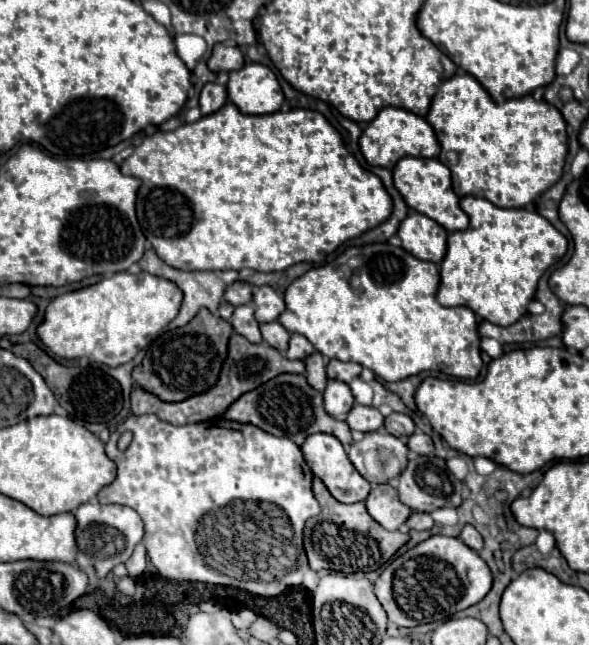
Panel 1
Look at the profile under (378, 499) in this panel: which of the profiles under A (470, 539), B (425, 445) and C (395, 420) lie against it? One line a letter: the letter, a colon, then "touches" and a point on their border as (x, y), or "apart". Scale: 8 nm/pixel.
A: apart
B: apart
C: apart

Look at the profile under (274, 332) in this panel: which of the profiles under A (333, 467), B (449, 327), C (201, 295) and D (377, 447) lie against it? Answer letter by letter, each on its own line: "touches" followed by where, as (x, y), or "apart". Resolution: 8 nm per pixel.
A: apart
B: touches (284, 327)
C: apart
D: apart

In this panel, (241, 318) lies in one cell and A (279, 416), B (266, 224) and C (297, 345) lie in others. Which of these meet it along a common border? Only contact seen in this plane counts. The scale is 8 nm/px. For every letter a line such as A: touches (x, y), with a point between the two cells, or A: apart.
A: apart
B: apart
C: apart

